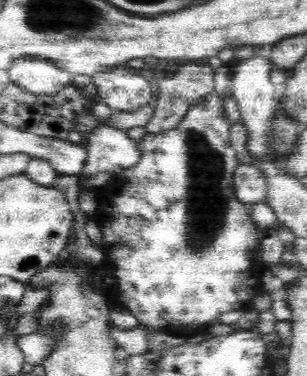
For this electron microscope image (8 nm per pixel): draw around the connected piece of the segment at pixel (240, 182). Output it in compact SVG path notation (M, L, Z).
M237 165L233 181L236 197L243 204L264 202L267 197L266 175L256 166Z

